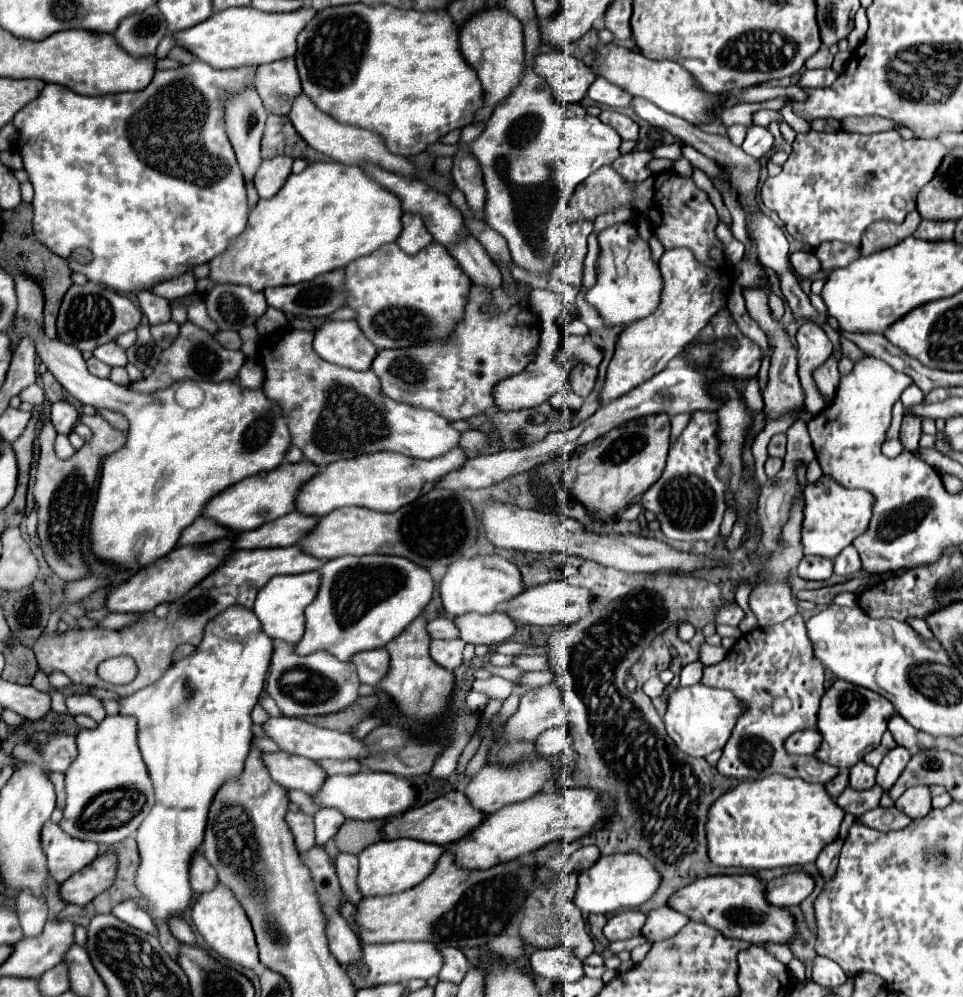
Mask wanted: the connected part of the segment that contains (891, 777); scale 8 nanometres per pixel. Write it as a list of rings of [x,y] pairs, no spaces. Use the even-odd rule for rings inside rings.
[[[897,746],[893,748],[881,762],[881,766],[877,768],[877,784],[883,788],[883,790],[889,790],[897,778],[901,776],[903,768],[907,766],[907,762],[911,760],[911,754],[903,748],[903,746]]]

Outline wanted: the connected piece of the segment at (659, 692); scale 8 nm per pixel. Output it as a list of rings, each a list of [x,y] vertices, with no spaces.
[[[651,678],[651,680],[647,680],[647,682],[645,682],[643,692],[645,692],[647,696],[651,696],[651,698],[659,698],[659,696],[663,696],[665,688],[667,688],[667,686],[665,686],[659,678]]]

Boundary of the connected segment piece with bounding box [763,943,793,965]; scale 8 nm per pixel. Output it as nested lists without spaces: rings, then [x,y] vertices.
[[[765,943],[763,946],[768,952],[771,952],[777,960],[785,965],[793,959],[792,951],[788,945]]]

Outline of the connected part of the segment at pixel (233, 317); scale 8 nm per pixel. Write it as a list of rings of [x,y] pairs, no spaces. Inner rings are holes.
[[[217,284],[205,296],[209,316],[219,330],[241,330],[253,326],[259,316],[265,314],[267,302],[263,292],[253,292],[247,286]]]

